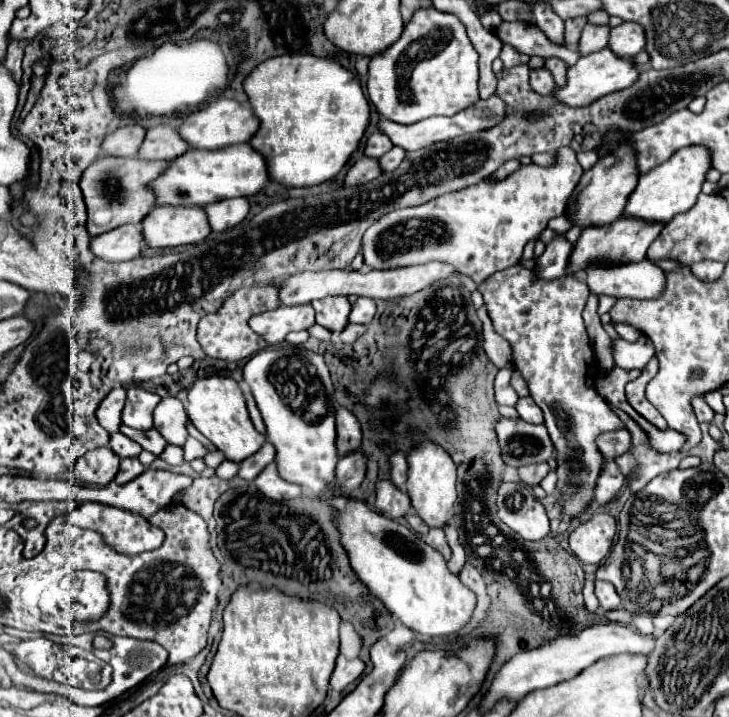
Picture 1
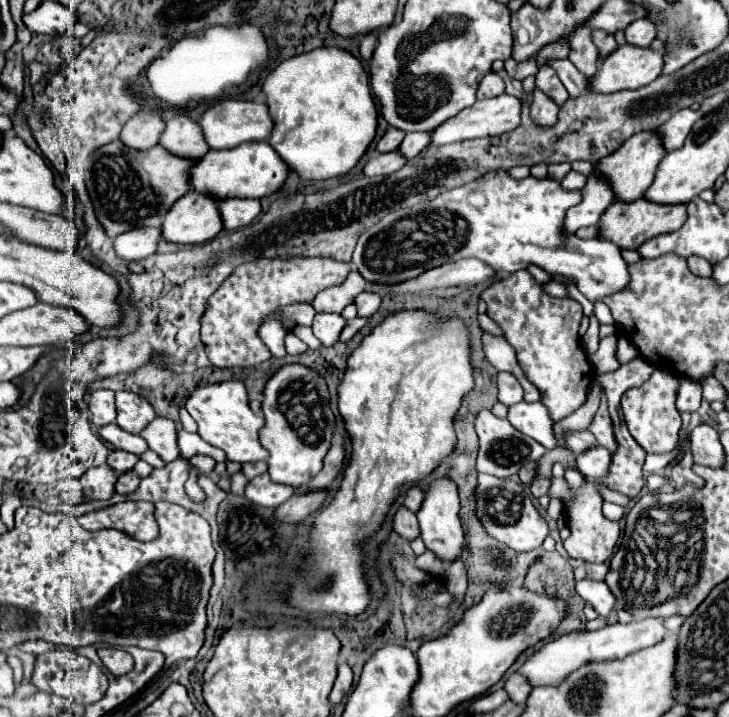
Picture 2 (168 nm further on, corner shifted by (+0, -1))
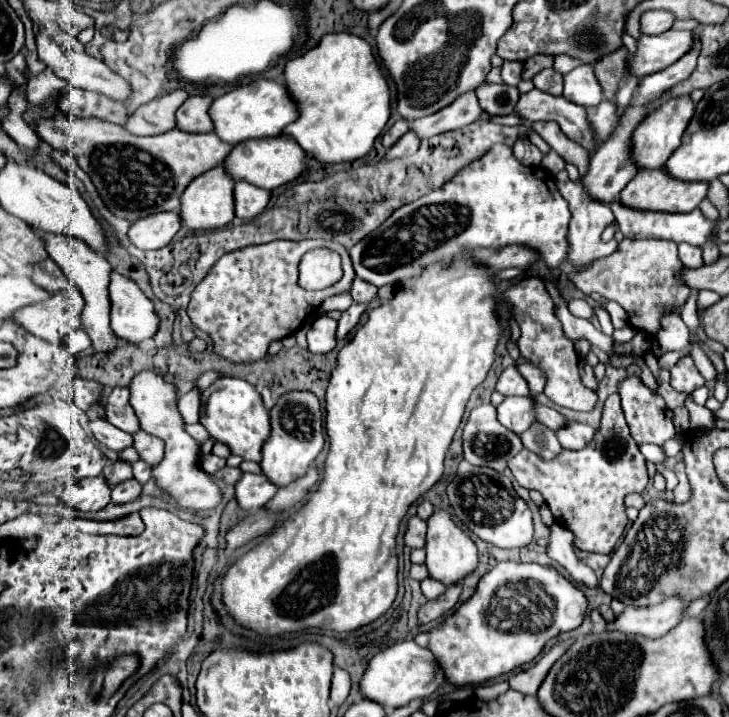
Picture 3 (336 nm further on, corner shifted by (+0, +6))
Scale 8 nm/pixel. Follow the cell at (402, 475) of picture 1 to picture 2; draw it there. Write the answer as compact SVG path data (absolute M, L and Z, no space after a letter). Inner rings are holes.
M409 487L407 495L405 495L405 507L409 511L417 513L419 507L421 507L421 503L423 503L423 491L419 487Z

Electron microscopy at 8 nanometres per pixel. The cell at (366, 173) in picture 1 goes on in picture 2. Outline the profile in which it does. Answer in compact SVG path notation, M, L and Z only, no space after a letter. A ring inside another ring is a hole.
M399 151L381 153L381 155L371 157L371 159L367 161L367 165L365 165L365 175L389 175L389 173L399 171L405 163L407 163L407 159L405 159Z

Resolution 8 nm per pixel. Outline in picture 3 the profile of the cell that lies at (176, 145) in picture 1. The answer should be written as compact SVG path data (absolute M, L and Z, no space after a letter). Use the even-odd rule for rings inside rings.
M191 96L187 98L181 108L177 110L177 128L183 132L197 132L205 134L213 130L213 122L207 114L211 106L211 98L207 96Z

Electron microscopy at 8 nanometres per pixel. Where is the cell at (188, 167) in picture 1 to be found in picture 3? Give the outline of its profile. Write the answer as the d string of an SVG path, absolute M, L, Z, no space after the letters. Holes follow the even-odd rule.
M281 134L275 138L257 138L257 140L245 140L241 144L233 146L233 152L229 152L225 164L221 164L229 176L239 182L249 182L253 186L261 186L265 190L275 190L277 186L283 186L291 180L295 180L303 170L305 170L305 152L301 148L297 148L297 144Z

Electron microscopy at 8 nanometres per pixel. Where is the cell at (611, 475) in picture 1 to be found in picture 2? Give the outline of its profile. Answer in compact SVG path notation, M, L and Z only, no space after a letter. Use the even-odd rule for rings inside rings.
M595 445L595 447L587 449L585 453L577 455L577 469L583 475L601 477L601 475L605 475L605 467L609 467L609 451L601 445Z

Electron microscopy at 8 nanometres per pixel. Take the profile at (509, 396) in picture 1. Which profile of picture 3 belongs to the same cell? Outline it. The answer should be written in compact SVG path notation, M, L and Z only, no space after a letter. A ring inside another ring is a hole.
M507 366L499 380L497 380L497 392L501 392L503 396L529 396L529 388L525 378L517 372L515 366Z

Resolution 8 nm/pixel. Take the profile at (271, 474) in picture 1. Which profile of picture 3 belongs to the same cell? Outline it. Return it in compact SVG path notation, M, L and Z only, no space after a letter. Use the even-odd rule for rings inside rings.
M245 472L243 478L235 484L235 498L243 510L257 510L265 506L275 494L277 486L269 482L265 474L249 474Z

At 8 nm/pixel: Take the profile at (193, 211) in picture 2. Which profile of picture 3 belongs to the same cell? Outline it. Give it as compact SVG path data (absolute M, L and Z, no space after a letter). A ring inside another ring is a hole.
M221 166L197 176L197 180L193 180L193 184L189 184L189 188L185 188L185 196L181 196L179 218L181 218L183 226L191 232L217 230L217 228L227 226L235 218L233 180L231 180L231 176Z

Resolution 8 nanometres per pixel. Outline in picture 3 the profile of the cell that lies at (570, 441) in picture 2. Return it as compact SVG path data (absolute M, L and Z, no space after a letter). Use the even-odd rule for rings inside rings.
M537 402L535 406L537 406L537 420L539 420L541 424L545 424L549 430L557 432L557 428L563 428L563 426L567 424L567 418L565 418L563 414L559 414L557 410L547 408L547 406L539 404L539 402Z

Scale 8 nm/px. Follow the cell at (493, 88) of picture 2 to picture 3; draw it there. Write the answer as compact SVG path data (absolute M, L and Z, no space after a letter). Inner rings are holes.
M483 82L475 88L475 94L479 98L481 108L487 106L487 114L511 114L513 106L519 98L519 90L515 86L507 84L493 84L493 82Z

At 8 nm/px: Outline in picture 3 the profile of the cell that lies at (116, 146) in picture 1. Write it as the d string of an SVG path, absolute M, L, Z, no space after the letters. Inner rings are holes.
M175 90L139 106L125 128L135 136L155 136L175 128L175 112L187 100L187 92Z

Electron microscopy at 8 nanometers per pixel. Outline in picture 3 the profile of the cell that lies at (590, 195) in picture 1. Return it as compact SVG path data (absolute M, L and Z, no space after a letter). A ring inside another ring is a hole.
M689 96L671 98L661 108L657 108L649 116L645 116L631 136L631 156L637 162L637 168L639 170L663 168L665 160L679 148L681 134L687 128L691 116L693 116L693 102Z

